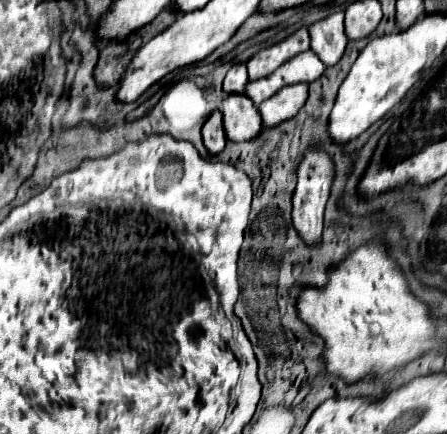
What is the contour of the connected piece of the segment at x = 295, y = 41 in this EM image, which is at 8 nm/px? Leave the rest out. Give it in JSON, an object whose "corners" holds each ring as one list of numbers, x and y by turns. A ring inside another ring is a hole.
{"corners":[[299,28,295,30,291,36,287,36,285,40,263,48,261,52,257,52,255,56,249,58,247,68,249,68,249,78,265,78,267,74,271,74,277,66,281,66,287,58,303,52,309,48,309,38,307,38,307,28]]}

